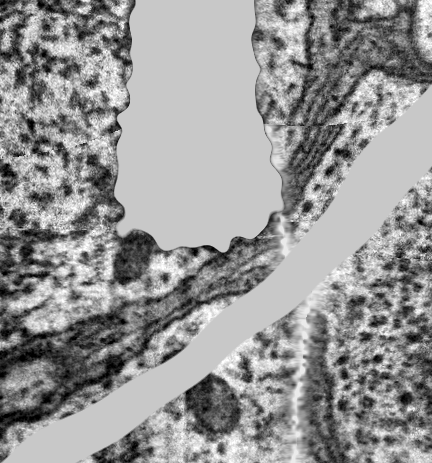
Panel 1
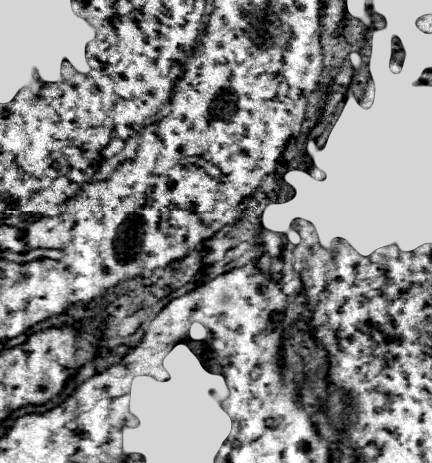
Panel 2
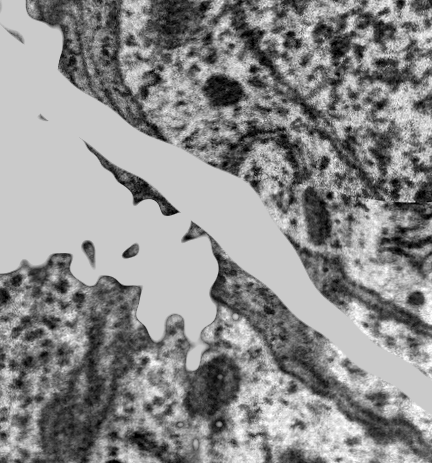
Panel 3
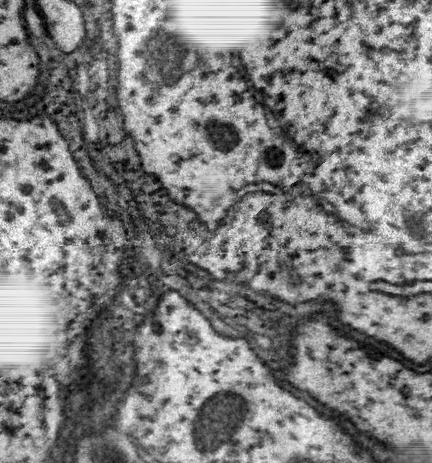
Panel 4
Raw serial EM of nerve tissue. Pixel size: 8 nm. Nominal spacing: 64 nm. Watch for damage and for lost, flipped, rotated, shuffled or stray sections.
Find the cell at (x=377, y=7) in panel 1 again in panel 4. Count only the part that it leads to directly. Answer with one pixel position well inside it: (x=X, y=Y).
(x=64, y=23)

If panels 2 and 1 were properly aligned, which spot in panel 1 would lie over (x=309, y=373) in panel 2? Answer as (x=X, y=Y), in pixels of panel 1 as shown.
(x=324, y=403)

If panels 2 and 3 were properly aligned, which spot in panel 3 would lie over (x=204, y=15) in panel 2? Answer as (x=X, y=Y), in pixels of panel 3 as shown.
(x=235, y=4)

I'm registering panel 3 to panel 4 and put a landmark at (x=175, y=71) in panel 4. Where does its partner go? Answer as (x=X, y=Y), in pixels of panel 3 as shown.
(x=176, y=37)

